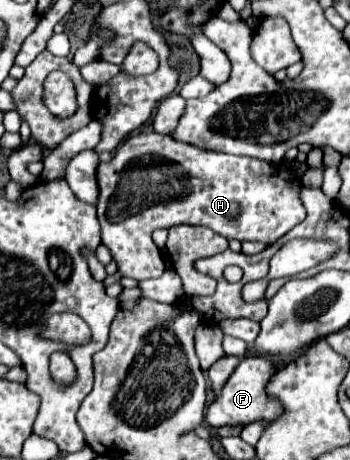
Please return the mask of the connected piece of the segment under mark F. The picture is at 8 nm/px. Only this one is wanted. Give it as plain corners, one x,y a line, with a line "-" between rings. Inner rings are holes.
262,357
242,359
240,365
234,369
234,373
228,377
222,391
212,401
212,405
206,409
206,417
204,417
206,423
210,427
222,427
222,425
234,425
234,423
248,425
258,419
274,419
274,415
282,413
282,407
278,407
272,399
264,397
266,379
270,377
270,373
274,373
274,365
270,361
266,361

